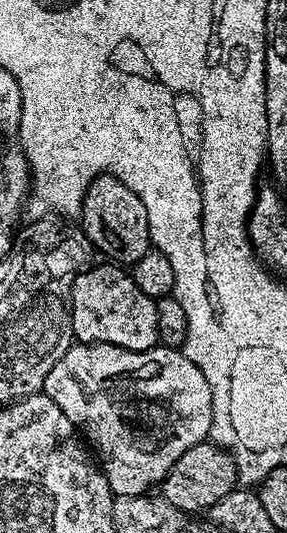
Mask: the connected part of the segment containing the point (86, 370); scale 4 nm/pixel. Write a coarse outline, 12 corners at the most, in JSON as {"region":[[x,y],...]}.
{"region":[[75,342],[42,391],[115,496],[207,442],[212,389],[181,350]]}

